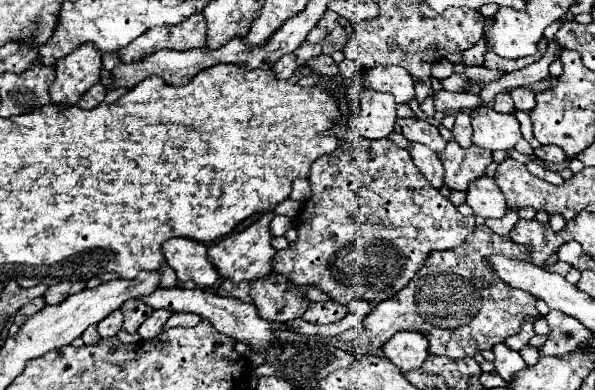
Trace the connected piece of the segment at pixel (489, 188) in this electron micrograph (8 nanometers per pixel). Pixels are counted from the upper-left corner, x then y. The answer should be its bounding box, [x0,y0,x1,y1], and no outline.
[465,175,507,219]

